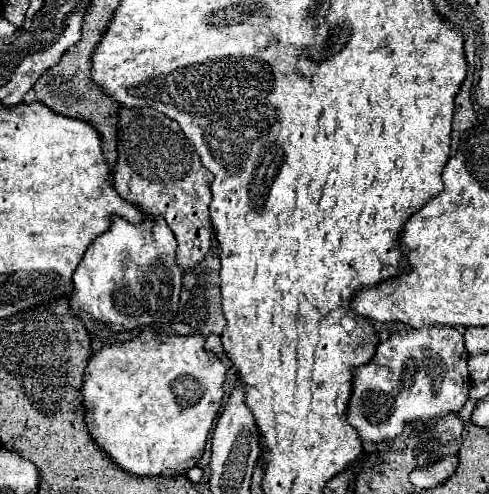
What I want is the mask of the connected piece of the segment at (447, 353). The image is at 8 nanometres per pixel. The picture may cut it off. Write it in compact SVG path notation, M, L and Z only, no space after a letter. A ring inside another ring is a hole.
M430 326L430 328L420 328L420 330L414 330L414 328L410 328L410 330L398 330L386 342L378 344L376 354L374 354L374 358L372 358L370 364L354 370L354 388L352 388L352 398L350 398L350 406L348 406L348 422L358 430L362 442L374 442L376 444L376 442L382 442L384 438L394 438L412 420L418 420L418 418L434 418L434 416L444 416L448 412L458 412L464 406L464 402L468 400L468 388L470 388L470 378L468 378L468 352L464 348L462 334L456 328L452 328L452 326Z

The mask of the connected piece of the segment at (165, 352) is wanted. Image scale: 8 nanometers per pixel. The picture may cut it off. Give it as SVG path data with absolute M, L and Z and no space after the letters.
M144 330L140 336L124 342L124 344L112 344L112 346L104 346L100 352L96 352L84 372L84 386L82 386L82 398L84 398L84 408L86 408L86 426L92 434L92 438L96 440L96 444L100 444L106 454L112 458L112 462L116 462L120 468L124 468L126 472L132 472L136 476L154 476L154 474L162 474L162 476L174 476L174 474L186 474L190 468L194 468L204 452L204 444L208 438L208 432L214 424L214 418L220 410L220 402L224 398L224 378L226 378L226 366L222 364L222 360L214 354L208 352L204 348L204 336L200 334L192 334L192 336L160 336L154 330Z

